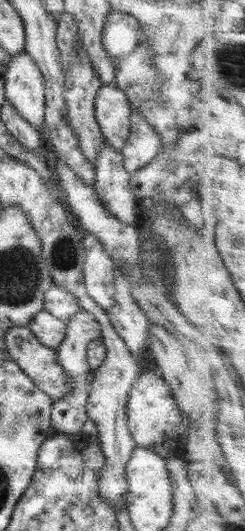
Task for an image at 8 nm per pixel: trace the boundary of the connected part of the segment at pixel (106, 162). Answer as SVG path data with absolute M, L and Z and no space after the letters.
M106 140L97 155L95 172L94 191L104 208L117 220L135 225L137 206L141 202L129 188L131 176L124 167L122 154Z

